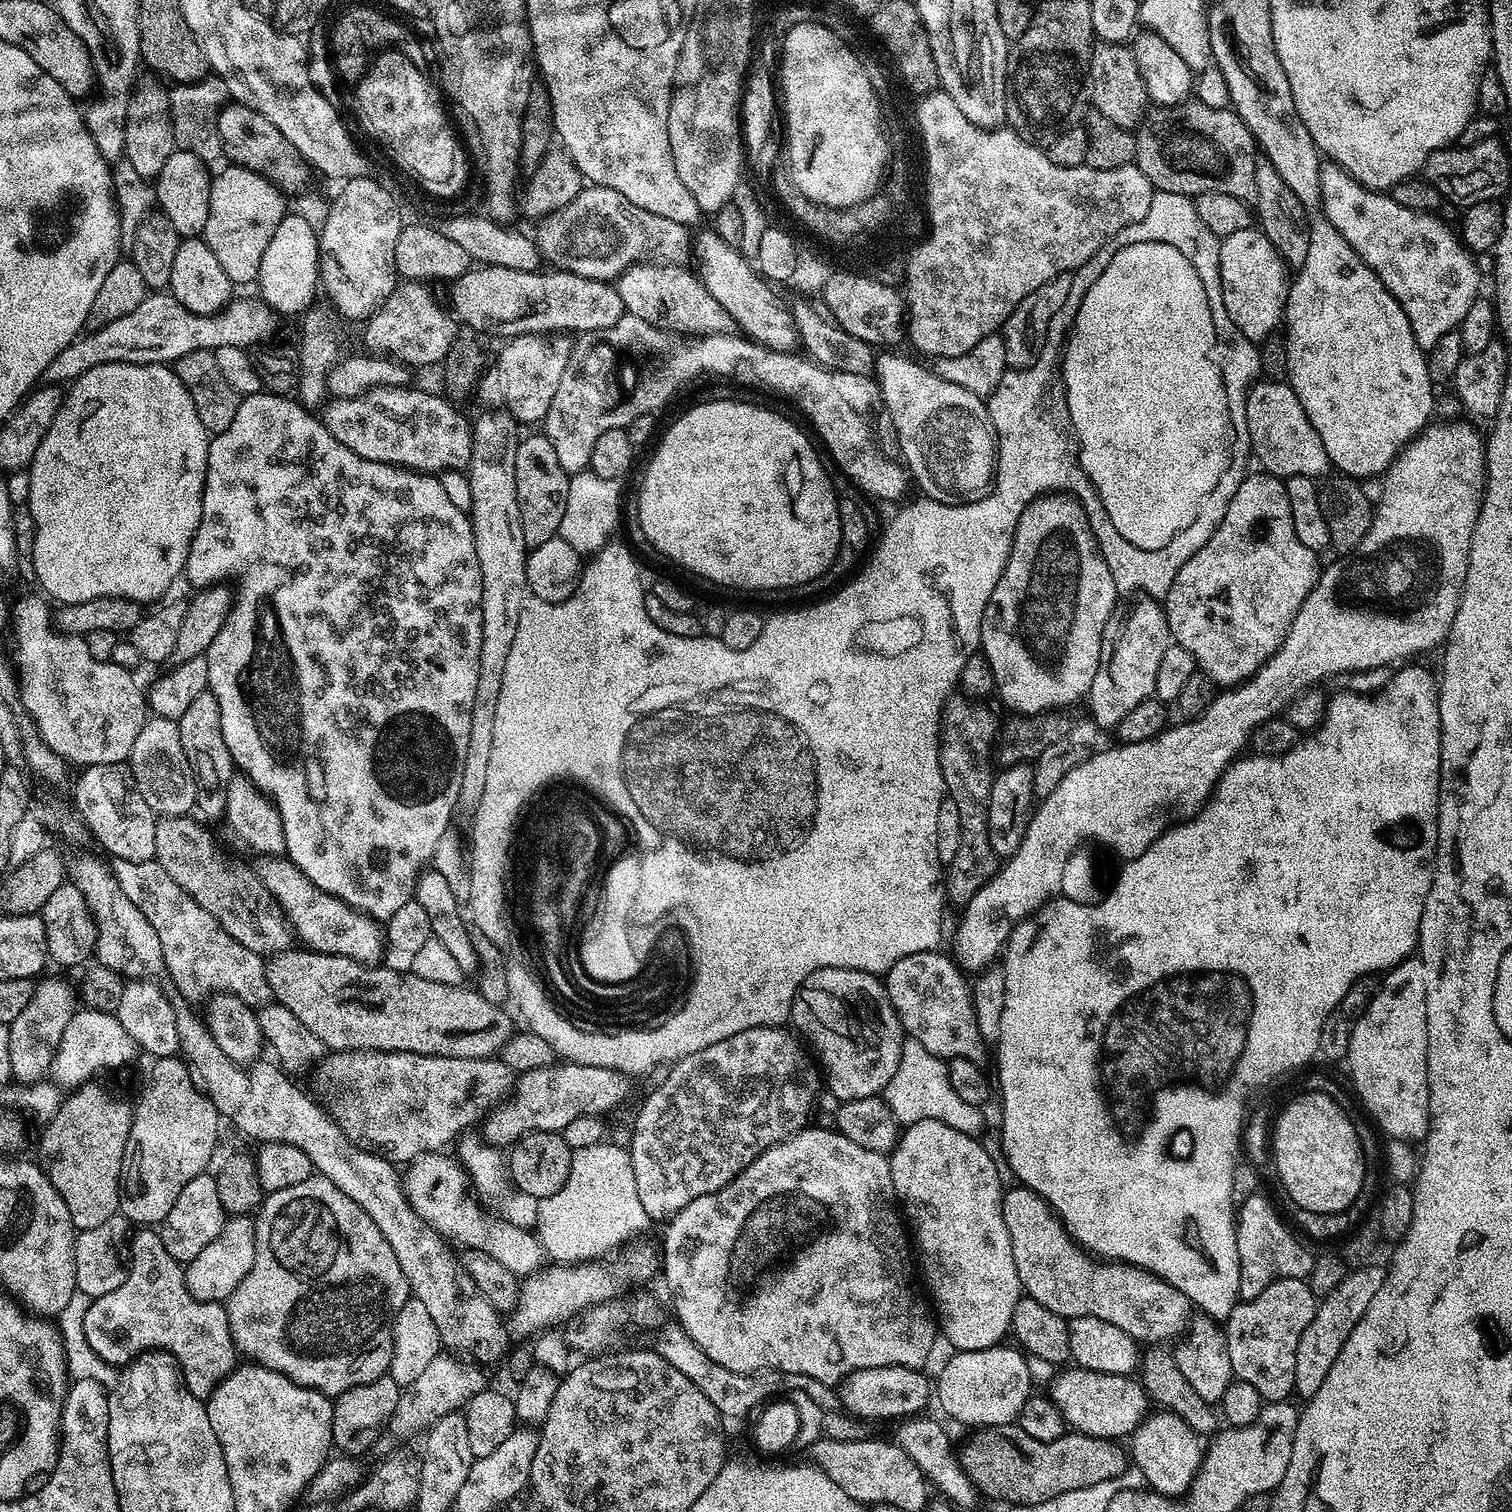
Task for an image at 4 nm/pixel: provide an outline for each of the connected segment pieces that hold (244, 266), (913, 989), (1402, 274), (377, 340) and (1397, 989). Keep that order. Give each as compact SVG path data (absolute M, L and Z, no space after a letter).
M224 166L212 177L210 186L210 218L206 218L206 226L202 238L210 250L214 250L214 258L226 270L226 278L230 278L233 285L248 284L259 281L260 267L262 266L262 254L266 254L266 246L270 246L270 238L274 238L274 230L278 230L278 222L286 215L284 208L285 193L278 185L267 180L261 172L252 172L248 168Z
M933 950L898 958L898 962L894 962L894 966L883 973L884 989L898 1014L900 1025L911 1039L920 1042L942 1061L961 1056L983 1065L986 1041L978 1034L969 981L964 981L965 975L955 959L942 953Z
M1331 162L1321 163L1320 192L1324 213L1328 220L1350 242L1350 246L1376 272L1376 276L1390 290L1394 299L1400 303L1406 318L1410 318L1410 330L1414 330L1414 338L1419 348L1430 350L1442 338L1442 334L1450 334L1459 329L1462 318L1466 318L1466 310L1478 299L1476 292L1482 283L1482 277L1476 265L1476 256L1464 246L1464 241L1455 231L1451 232L1439 219L1439 215L1430 212L1406 210L1406 206L1398 206L1391 194L1374 192L1362 186L1356 179Z
M420 282L397 283L396 288L390 294L390 298L386 298L384 306L378 309L363 325L364 344L368 347L365 349L369 353L398 360L405 366L413 366L412 364L439 365L443 361L446 350L450 350L450 346L458 334L458 324L447 311L444 313L436 308L435 300L424 288L427 287Z
M1409 958L1402 961L1381 979L1380 988L1374 994L1370 1006L1352 1024L1348 1056L1350 1061L1352 1060L1352 1065L1348 1068L1349 1074L1352 1075L1352 1084L1360 1094L1365 1110L1376 1119L1376 1124L1385 1132L1385 1137L1407 1142L1423 1141L1428 1134L1428 1031L1426 1030L1426 978L1424 977L1424 963L1420 959Z

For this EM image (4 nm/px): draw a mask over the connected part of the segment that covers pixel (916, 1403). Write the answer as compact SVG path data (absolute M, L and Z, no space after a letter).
M878 1366L870 1370L851 1372L838 1385L840 1408L849 1416L868 1420L896 1420L901 1418L916 1418L934 1396L933 1381L924 1377L925 1373L919 1368L906 1366Z

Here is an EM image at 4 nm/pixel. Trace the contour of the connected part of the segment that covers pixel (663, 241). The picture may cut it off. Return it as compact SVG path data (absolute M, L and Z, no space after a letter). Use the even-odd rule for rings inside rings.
M593 184L580 192L558 212L545 217L534 232L541 255L557 269L591 280L615 281L633 264L687 265L690 260L690 232L685 225L658 218L650 210L634 206L618 190ZM541 227L541 228L540 228Z

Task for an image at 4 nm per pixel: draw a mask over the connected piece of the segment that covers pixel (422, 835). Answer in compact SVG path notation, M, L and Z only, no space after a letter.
M261 390L252 396L241 399L238 414L234 414L234 422L226 430L215 433L208 442L208 469L204 479L204 497L202 498L202 518L198 522L198 530L190 542L188 557L184 563L183 575L193 584L193 589L208 588L212 584L225 581L226 576L240 576L240 592L235 595L232 613L224 624L224 628L208 647L208 686L218 698L218 710L222 714L222 738L226 738L226 750L230 750L232 763L243 775L252 781L275 805L284 831L284 852L287 859L310 880L318 890L341 900L343 904L364 912L377 922L387 922L392 914L397 913L406 902L414 899L416 884L421 878L424 863L433 859L435 847L449 831L452 824L454 802L458 802L458 789L462 787L462 766L466 766L466 746L470 746L470 724L474 710L474 692L478 690L478 668L482 654L482 573L479 569L478 555L475 554L474 534L469 513L458 510L446 496L435 475L413 472L411 468L396 468L393 464L370 462L354 450L342 446L334 434L324 425L323 419L316 420L311 411L295 399L276 396L274 393Z

